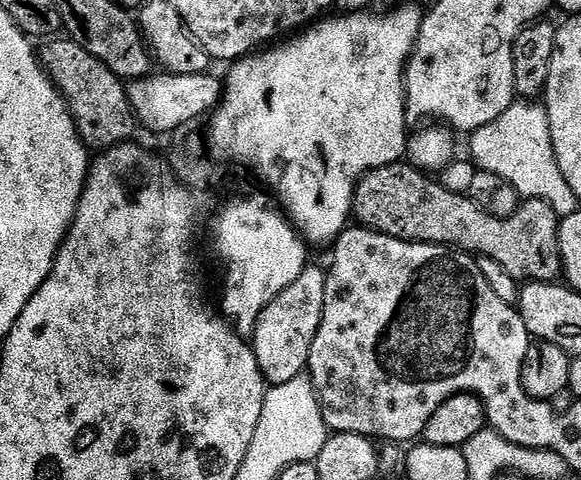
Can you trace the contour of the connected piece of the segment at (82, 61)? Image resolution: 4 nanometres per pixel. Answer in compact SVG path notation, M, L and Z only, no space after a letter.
M55 37L48 43L51 44L41 51L43 69L70 107L75 124L79 127L79 135L88 148L92 152L102 153L118 143L128 142L132 138L131 130L137 127L137 120L135 112L131 110L124 80L117 78L82 43L70 37Z

